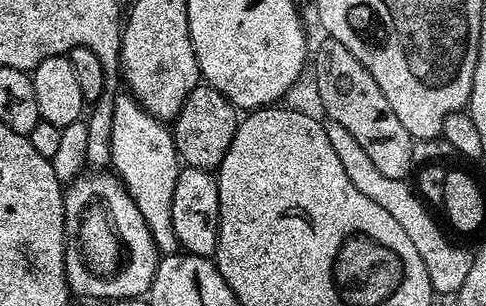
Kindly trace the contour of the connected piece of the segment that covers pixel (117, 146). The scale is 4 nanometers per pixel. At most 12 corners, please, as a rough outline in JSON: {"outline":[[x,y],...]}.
{"outline":[[116,96],[110,167],[161,256],[177,254],[171,130]]}

